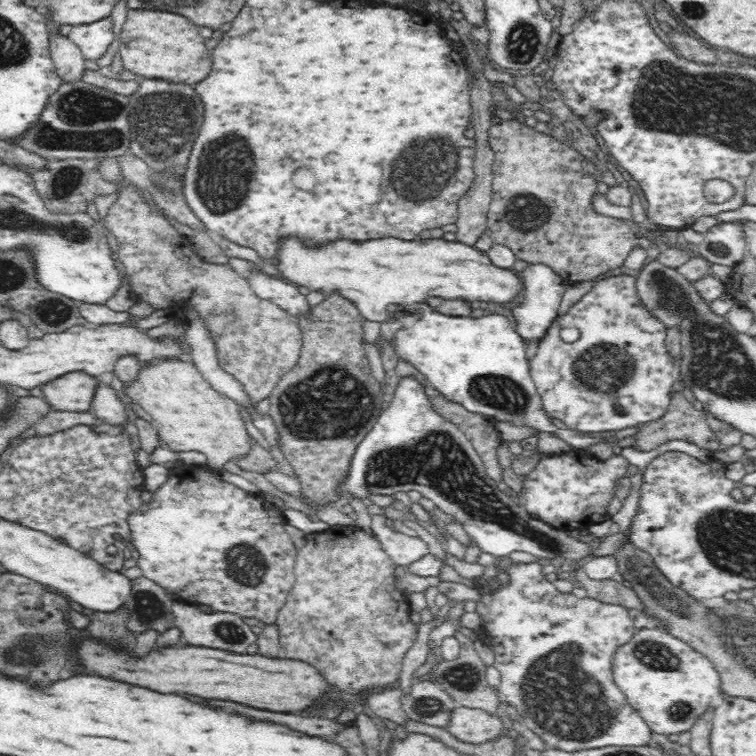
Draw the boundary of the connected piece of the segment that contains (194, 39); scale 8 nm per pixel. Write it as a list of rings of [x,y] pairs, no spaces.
[[[127,9],[127,18],[119,35],[117,55],[122,68],[136,74],[140,78],[164,80],[180,84],[196,84],[210,74],[212,66],[212,52],[204,46],[204,38],[198,34],[198,28],[185,16],[157,10]]]

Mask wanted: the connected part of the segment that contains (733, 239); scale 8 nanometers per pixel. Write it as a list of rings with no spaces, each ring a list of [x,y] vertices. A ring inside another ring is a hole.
[[[722,223],[713,226],[702,235],[703,245],[698,249],[700,256],[709,260],[712,264],[723,264],[734,267],[739,263],[745,254],[744,231],[740,223]]]

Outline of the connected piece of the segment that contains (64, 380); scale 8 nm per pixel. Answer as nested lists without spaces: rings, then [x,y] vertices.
[[[82,370],[66,372],[41,385],[43,398],[55,410],[86,412],[91,410],[98,379]]]

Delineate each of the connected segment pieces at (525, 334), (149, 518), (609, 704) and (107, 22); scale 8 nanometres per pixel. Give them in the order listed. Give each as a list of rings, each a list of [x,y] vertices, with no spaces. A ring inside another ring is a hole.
[[[528,264],[526,269],[520,273],[524,283],[524,299],[512,310],[516,323],[516,331],[519,332],[525,342],[528,340],[538,340],[545,336],[548,328],[553,323],[554,316],[558,313],[560,302],[565,292],[565,282],[563,278],[544,264]]]
[[[177,466],[172,476],[153,492],[153,499],[142,502],[127,518],[131,543],[140,558],[137,565],[143,577],[153,580],[170,595],[180,592],[180,598],[192,600],[202,592],[202,604],[210,604],[216,612],[227,612],[239,617],[256,618],[262,625],[273,624],[287,602],[294,586],[294,566],[297,550],[284,530],[286,519],[276,510],[270,510],[262,496],[251,494],[232,483],[223,481],[220,473],[212,474],[198,466]]]
[[[542,561],[514,563],[506,571],[510,578],[506,586],[493,578],[485,593],[479,591],[482,596],[476,611],[484,614],[485,628],[475,636],[495,654],[493,666],[502,676],[502,682],[496,688],[500,703],[514,706],[526,728],[538,734],[551,748],[572,752],[604,746],[639,747],[652,744],[651,728],[612,680],[615,652],[630,642],[636,631],[629,610],[589,597],[580,599],[572,593],[563,594],[543,575],[543,567]]]
[[[109,16],[90,24],[69,25],[64,31],[66,37],[80,48],[85,60],[102,58],[114,40],[112,18]]]

